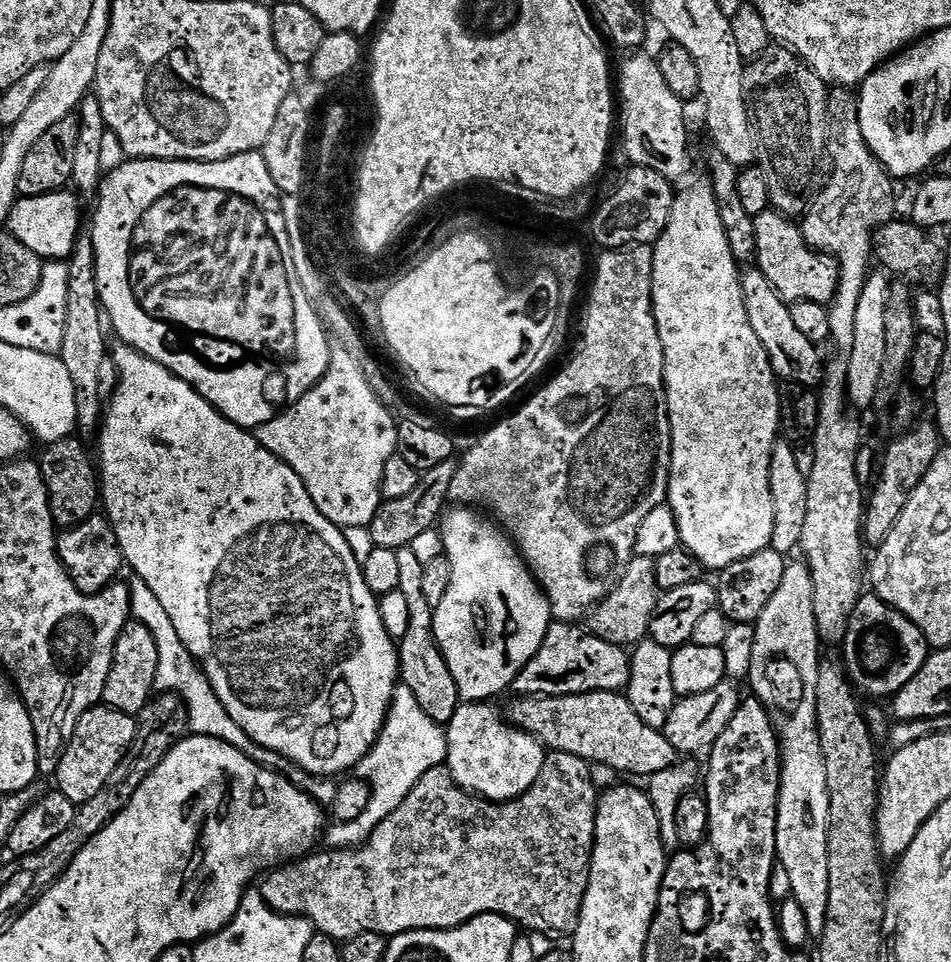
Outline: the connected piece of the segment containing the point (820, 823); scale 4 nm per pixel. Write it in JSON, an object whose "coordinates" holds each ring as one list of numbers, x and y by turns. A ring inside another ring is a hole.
{"coordinates":[[803,562,789,563,786,574,782,574,782,582,774,598,766,605,766,610,758,617,754,625,756,633,752,636,752,657,748,660,748,680,752,683,751,695,762,702,772,719,772,725,776,728,776,736,780,739,780,793,776,803,776,859,784,866,790,878,791,899,802,906,802,914,806,914,806,926,809,937,818,938,823,934,826,926,826,910,828,909,828,890,830,888,830,858,828,857,828,831,830,830,830,790,826,786,826,762,822,758,822,742,820,741,820,730,816,726,816,695,818,694,818,670,822,659,822,645,818,626,814,622,814,582,810,578,808,565]]}

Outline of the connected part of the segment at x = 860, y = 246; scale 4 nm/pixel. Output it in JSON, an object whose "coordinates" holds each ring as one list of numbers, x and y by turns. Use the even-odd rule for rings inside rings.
{"coordinates":[[836,86,828,94,828,151,827,163,832,164,832,177,824,189,819,189,820,197,808,205,808,211,799,221,798,227,804,241,817,252,825,252,832,256,840,267,840,281,836,296,827,305,830,314,831,343,841,348,841,353,848,353,854,346,854,317,858,310,858,298,862,298,862,286,868,281,870,265,874,260,874,237,876,232,891,222,897,215,896,188,893,177,888,175,884,163,870,150,866,138,862,138,862,122,860,121,860,102,855,91,844,86]]}

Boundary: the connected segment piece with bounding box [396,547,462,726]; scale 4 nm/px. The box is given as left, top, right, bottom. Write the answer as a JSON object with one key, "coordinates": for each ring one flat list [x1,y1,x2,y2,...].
{"coordinates":[[415,547,398,548,398,567,402,573,400,590,406,594,406,603,410,605,410,626,406,629,406,634,398,641,398,655,400,658,399,679,403,687,414,694,418,706,422,706,422,711,434,722,446,726,454,718,454,714,460,709,461,699,458,686,454,682,454,674,450,674,450,666,446,666,446,658,434,638,434,626,432,625,432,613,434,609,426,602,425,595,422,594,422,574,425,561,420,560]]}

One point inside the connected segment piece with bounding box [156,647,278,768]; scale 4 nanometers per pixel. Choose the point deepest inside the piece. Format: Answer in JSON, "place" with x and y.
{"place":[206,716]}

